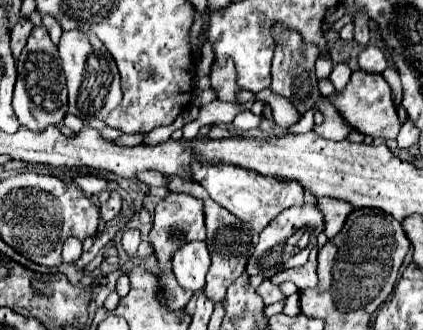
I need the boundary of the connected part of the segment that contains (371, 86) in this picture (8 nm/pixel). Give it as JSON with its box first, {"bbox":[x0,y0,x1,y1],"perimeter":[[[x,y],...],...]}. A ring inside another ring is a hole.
{"bbox":[329,71,401,139],"perimeter":[[[353,71],[349,83],[341,89],[329,95],[329,99],[333,101],[333,107],[341,113],[341,117],[359,133],[363,135],[371,135],[371,137],[381,137],[381,139],[395,139],[401,125],[399,125],[399,117],[397,117],[397,109],[391,101],[391,89],[387,85],[387,81],[383,79],[383,75],[377,73],[367,73],[367,71]]]}

